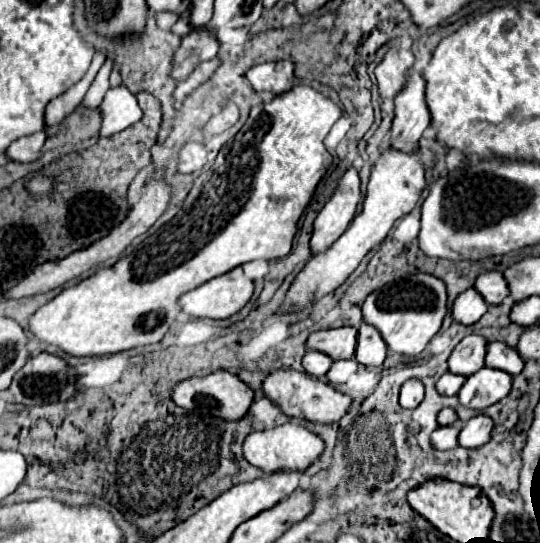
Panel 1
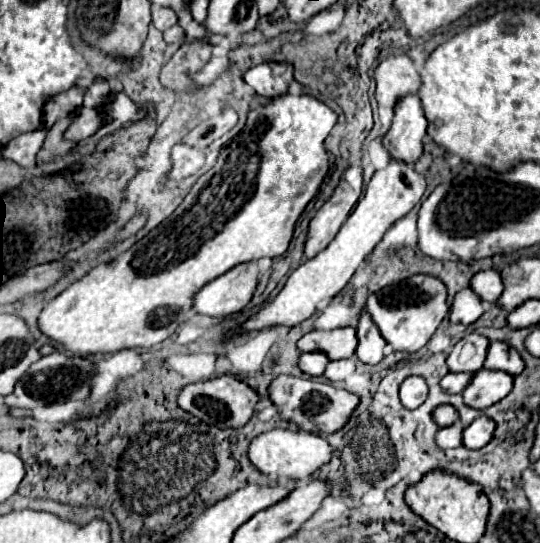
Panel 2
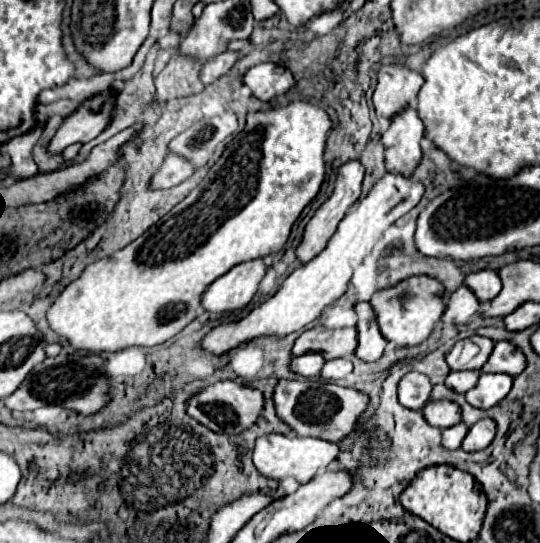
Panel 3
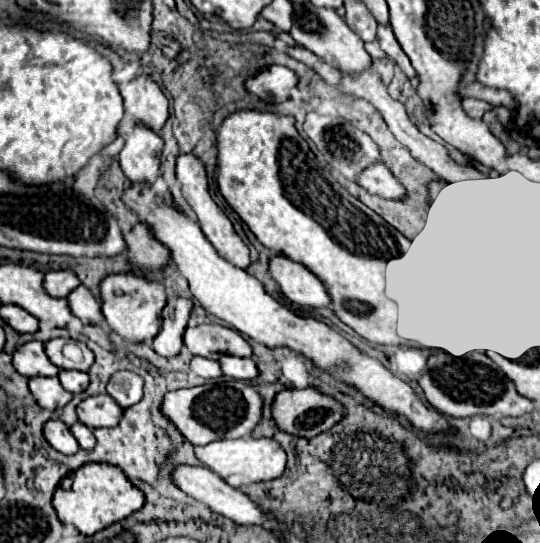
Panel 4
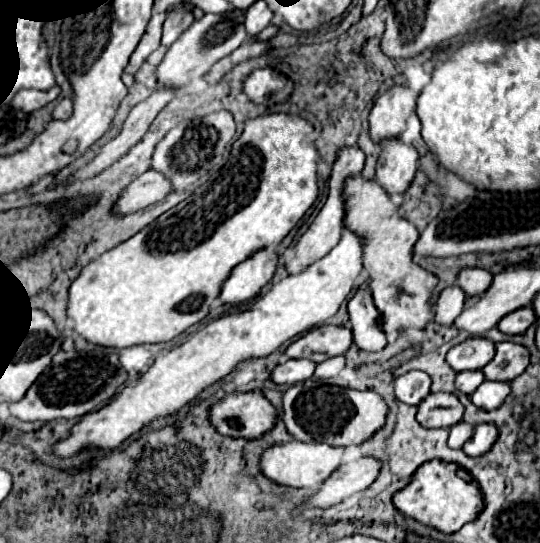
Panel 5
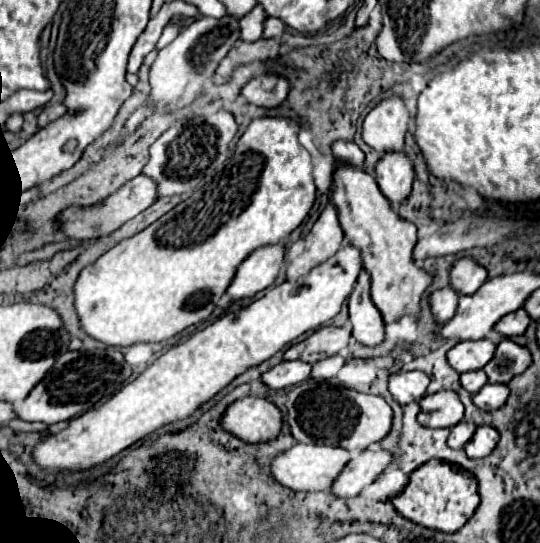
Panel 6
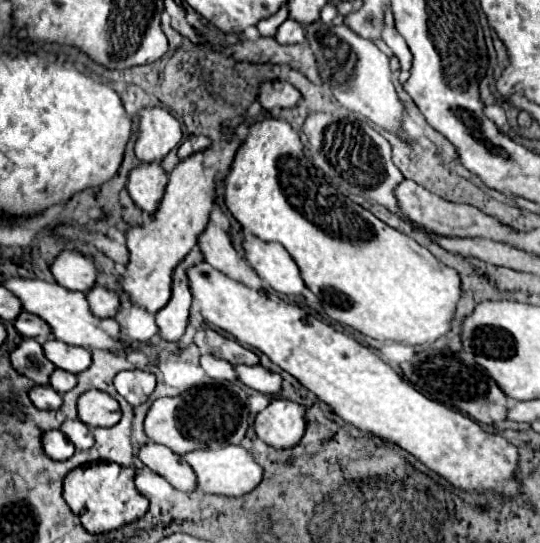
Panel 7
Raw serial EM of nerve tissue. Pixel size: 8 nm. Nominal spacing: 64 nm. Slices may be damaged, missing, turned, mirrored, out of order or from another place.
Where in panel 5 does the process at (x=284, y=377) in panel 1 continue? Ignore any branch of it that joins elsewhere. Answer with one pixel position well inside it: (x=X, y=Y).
(x=315, y=411)

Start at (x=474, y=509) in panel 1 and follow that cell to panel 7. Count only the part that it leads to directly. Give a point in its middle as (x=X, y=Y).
(x=103, y=495)

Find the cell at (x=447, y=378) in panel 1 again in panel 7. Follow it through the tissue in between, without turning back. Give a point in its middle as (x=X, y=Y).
(x=62, y=381)

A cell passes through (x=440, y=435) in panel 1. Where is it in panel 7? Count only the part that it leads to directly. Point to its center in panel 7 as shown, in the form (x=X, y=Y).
(x=80, y=436)

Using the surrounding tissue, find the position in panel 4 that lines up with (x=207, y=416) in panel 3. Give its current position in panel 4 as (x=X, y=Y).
(x=332, y=416)

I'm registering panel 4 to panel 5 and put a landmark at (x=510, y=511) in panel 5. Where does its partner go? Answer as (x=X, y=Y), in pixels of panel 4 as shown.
(x=29, y=511)

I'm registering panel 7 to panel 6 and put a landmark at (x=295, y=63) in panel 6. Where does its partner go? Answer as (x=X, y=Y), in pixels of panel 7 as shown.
(x=244, y=63)

